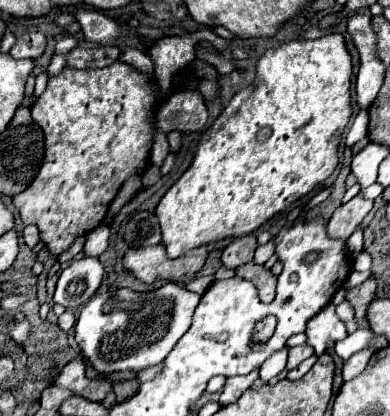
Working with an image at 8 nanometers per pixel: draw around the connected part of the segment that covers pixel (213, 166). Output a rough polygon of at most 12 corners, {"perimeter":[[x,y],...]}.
{"perimeter":[[339,33],[265,51],[155,209],[167,255],[323,183],[351,117]]}

